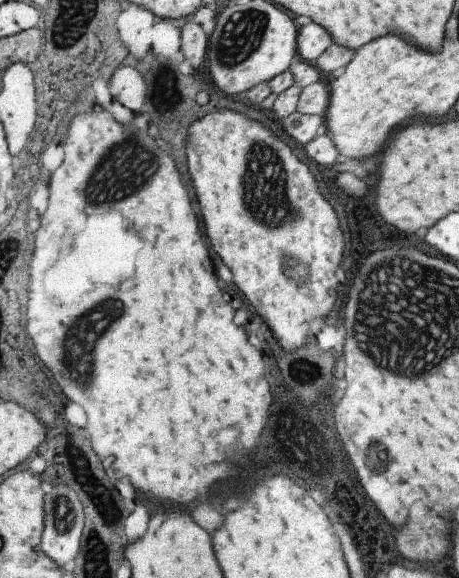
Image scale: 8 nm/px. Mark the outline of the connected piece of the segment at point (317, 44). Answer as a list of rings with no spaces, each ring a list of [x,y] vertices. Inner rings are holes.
[[[311,20],[300,26],[298,52],[305,62],[313,64],[333,43],[332,36],[323,26]]]

